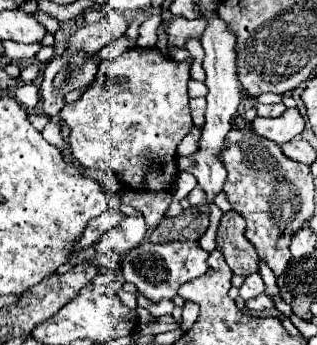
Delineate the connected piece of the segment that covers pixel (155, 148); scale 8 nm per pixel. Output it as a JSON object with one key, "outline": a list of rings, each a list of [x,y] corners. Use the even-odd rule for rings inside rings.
{"outline":[[[130,48],[118,58],[104,60],[98,66],[96,80],[92,86],[72,104],[60,110],[60,118],[70,128],[70,146],[76,160],[88,168],[112,170],[122,184],[136,190],[168,190],[174,182],[176,168],[176,146],[190,132],[192,116],[188,108],[188,76],[192,58],[176,62],[158,48]]]}

